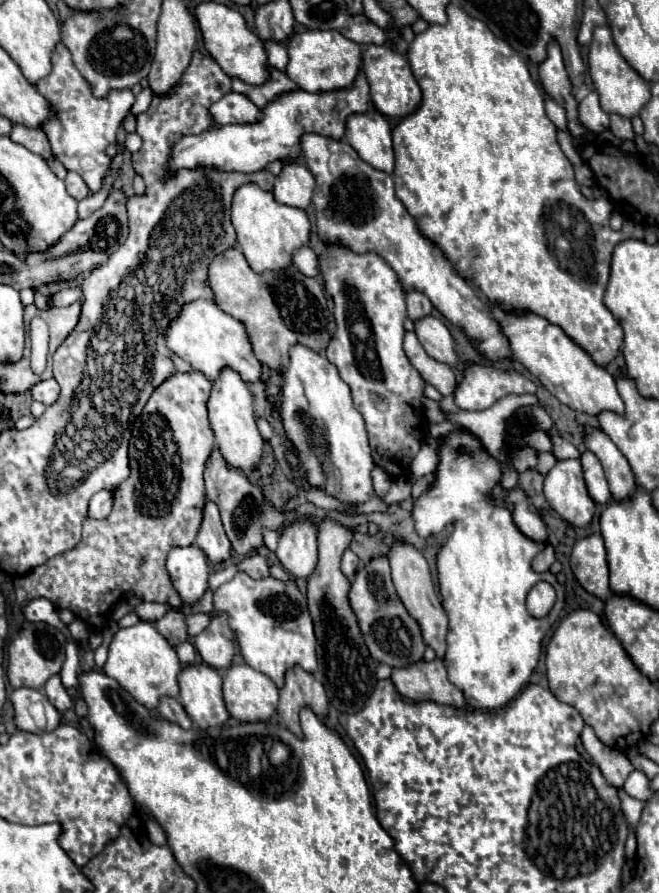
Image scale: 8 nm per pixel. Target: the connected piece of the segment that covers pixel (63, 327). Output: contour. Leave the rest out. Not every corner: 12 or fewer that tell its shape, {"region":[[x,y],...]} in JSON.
{"region":[[81,301],[69,307],[25,307],[25,327],[43,317],[51,331],[49,353],[69,337],[79,323]]}

